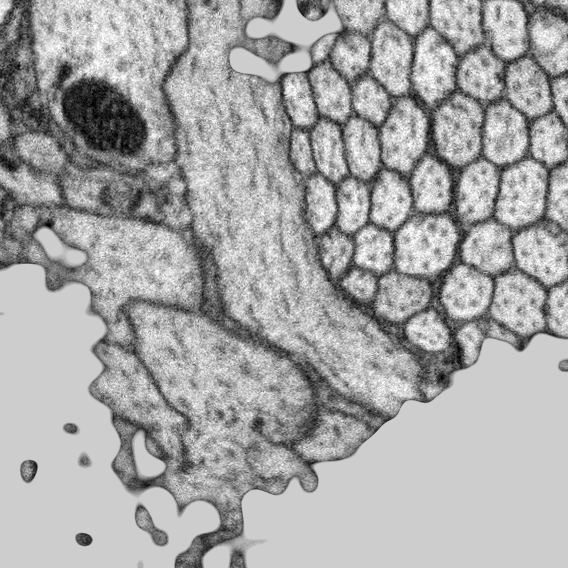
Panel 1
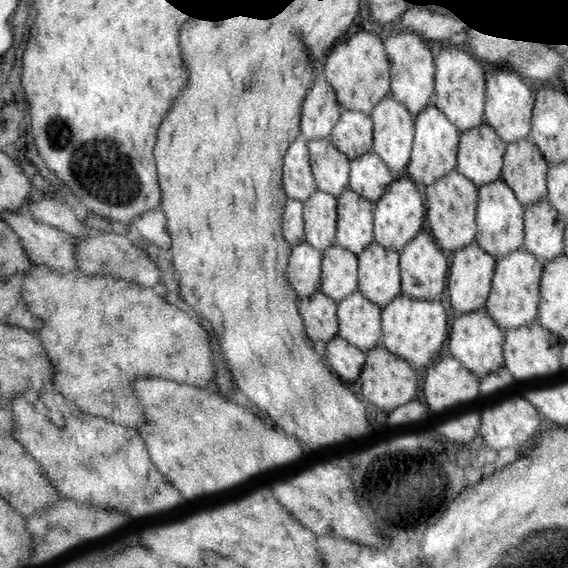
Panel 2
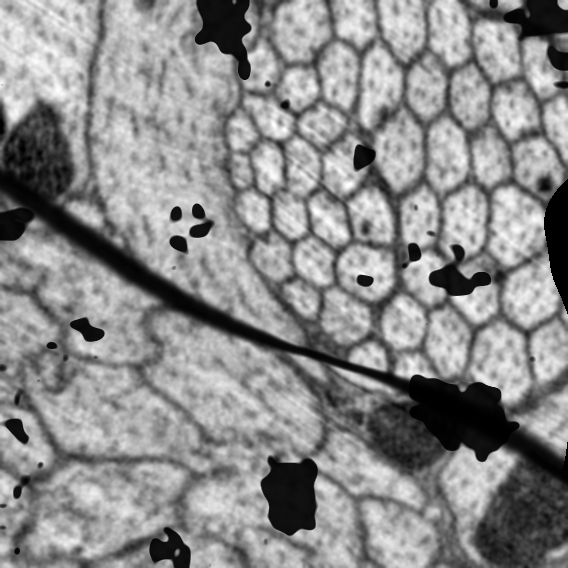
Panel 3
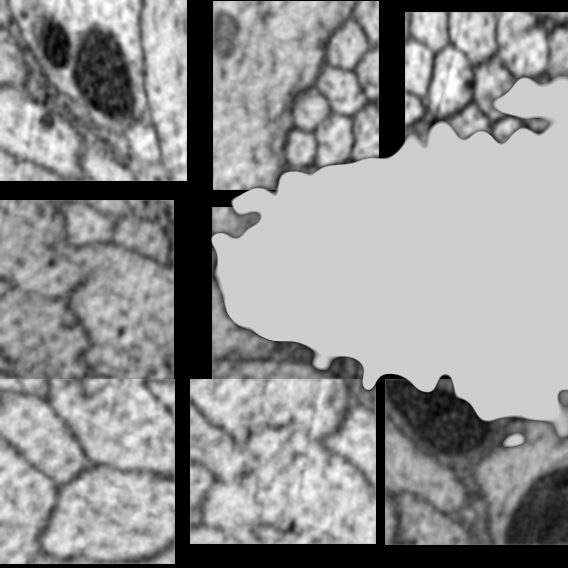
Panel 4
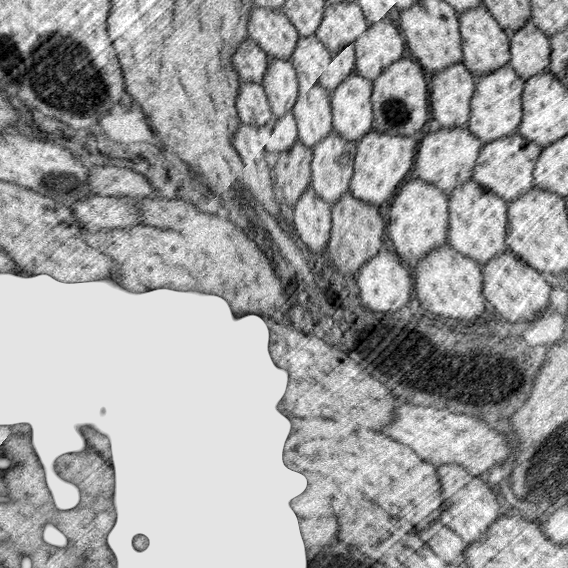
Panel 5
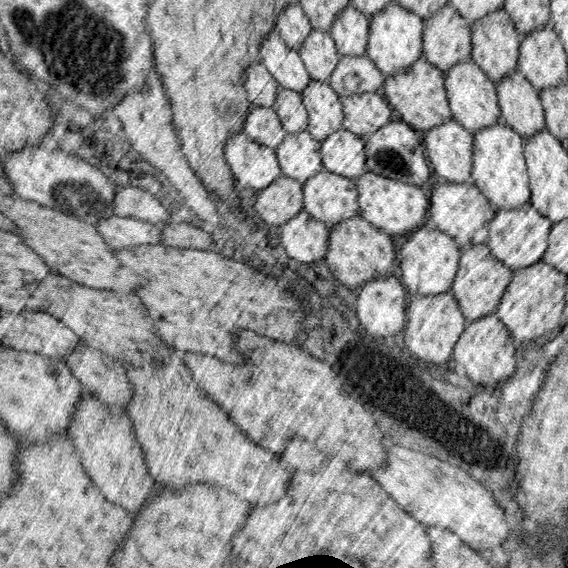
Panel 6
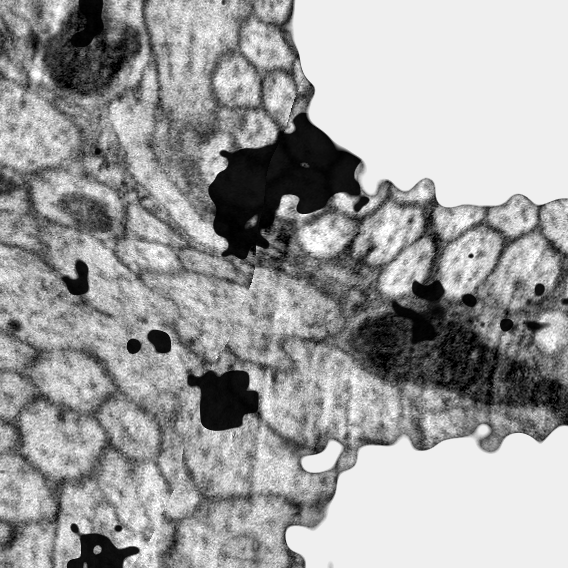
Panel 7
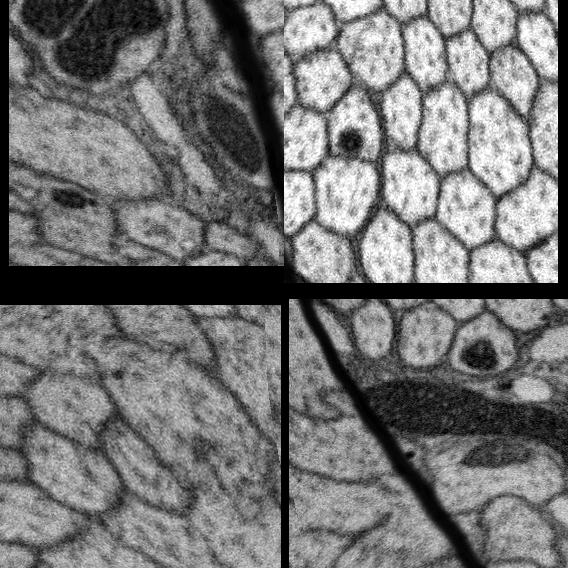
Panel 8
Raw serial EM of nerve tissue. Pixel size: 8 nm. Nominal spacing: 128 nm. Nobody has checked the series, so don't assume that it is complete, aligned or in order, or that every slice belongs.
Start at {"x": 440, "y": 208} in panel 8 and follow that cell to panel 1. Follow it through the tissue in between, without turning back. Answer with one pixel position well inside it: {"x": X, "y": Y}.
{"x": 543, "y": 251}

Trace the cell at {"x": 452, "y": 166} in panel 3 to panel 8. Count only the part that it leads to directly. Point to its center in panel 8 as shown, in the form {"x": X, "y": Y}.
{"x": 427, "y": 59}

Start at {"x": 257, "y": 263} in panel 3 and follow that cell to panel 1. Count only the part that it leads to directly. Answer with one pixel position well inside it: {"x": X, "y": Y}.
{"x": 338, "y": 252}

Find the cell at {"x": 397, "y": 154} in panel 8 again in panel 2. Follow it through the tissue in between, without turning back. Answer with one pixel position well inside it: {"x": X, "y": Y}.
{"x": 478, "y": 340}

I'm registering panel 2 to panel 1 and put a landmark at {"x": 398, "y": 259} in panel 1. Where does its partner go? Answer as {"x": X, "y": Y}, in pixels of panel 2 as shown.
{"x": 388, "y": 345}

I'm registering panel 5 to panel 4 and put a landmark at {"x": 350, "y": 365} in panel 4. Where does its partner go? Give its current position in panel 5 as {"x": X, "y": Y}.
{"x": 334, "y": 334}

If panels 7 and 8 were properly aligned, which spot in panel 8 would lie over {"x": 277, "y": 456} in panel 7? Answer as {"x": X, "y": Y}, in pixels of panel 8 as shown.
{"x": 299, "y": 488}

